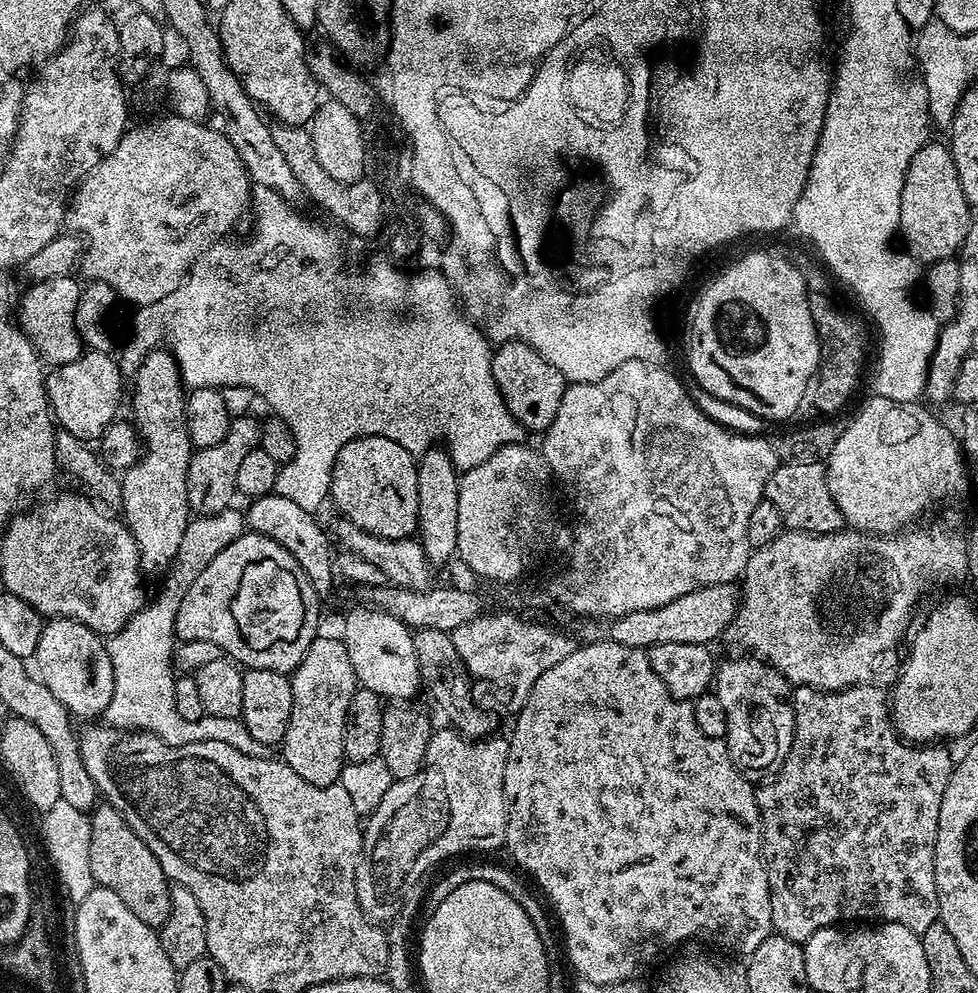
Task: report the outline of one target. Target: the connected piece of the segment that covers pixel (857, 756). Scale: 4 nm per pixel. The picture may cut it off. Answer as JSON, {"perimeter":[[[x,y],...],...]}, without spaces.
{"perimeter":[[[855,684],[838,692],[824,692],[821,688],[797,687],[792,694],[792,705],[796,715],[796,729],[788,757],[779,765],[776,777],[769,784],[756,788],[756,801],[764,827],[762,855],[768,869],[772,926],[775,935],[790,938],[804,945],[814,933],[841,922],[856,922],[859,916],[873,916],[873,921],[901,924],[912,932],[922,933],[940,918],[940,903],[934,878],[934,850],[938,838],[938,810],[942,810],[942,794],[946,794],[946,782],[954,767],[954,756],[936,742],[917,746],[901,738],[896,730],[890,711],[890,696],[881,685]]]}

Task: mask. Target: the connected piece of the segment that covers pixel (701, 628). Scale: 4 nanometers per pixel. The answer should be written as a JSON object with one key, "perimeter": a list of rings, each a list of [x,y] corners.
{"perimeter":[[[735,583],[711,584],[705,588],[694,590],[690,594],[682,594],[682,598],[674,598],[674,602],[666,602],[666,606],[654,610],[638,610],[634,614],[626,614],[609,619],[607,623],[596,618],[583,621],[580,628],[580,640],[613,640],[622,646],[649,649],[653,644],[662,642],[694,642],[711,645],[727,633],[736,609],[740,607],[741,593]]]}

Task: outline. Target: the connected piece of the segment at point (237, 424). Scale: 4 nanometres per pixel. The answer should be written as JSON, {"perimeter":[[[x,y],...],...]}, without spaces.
{"perimeter":[[[237,415],[232,421],[232,429],[218,442],[218,446],[206,446],[197,448],[190,458],[190,466],[186,470],[186,494],[188,495],[188,507],[196,516],[213,516],[222,510],[226,510],[233,503],[232,499],[237,499],[236,483],[238,482],[238,469],[240,463],[246,459],[246,454],[254,450],[262,440],[262,428],[252,416]]]}

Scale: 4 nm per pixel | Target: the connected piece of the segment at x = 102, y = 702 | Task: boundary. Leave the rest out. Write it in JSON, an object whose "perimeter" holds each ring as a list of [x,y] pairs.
{"perimeter":[[[52,618],[45,623],[34,668],[50,694],[54,694],[73,717],[103,717],[106,706],[110,706],[110,698],[114,698],[114,670],[108,645],[97,632],[77,620]]]}

